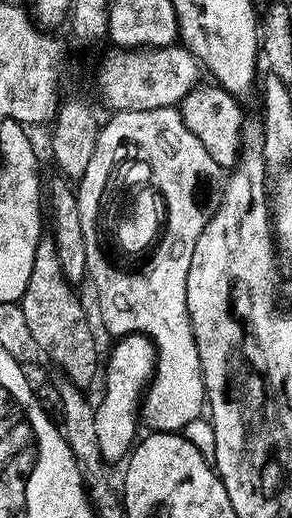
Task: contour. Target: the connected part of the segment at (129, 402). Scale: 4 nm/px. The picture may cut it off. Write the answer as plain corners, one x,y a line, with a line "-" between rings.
130,334
122,336
116,341
117,344
109,352
109,361
104,361
103,376
105,372
105,393
101,396
101,401
95,404
95,434
99,436
99,446
101,447
101,457
106,462
113,460
124,461
127,453
135,443
138,435
137,424
139,425
139,403
154,371
157,352
148,336
140,334

